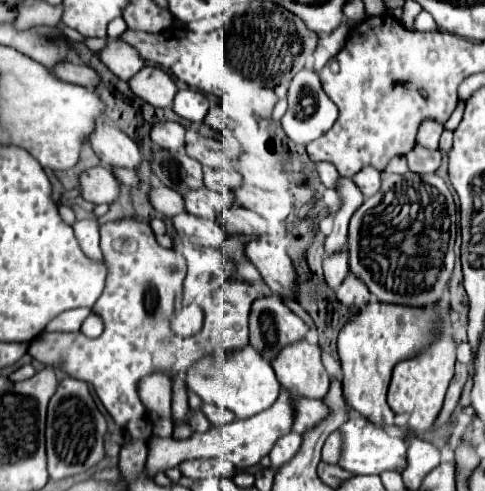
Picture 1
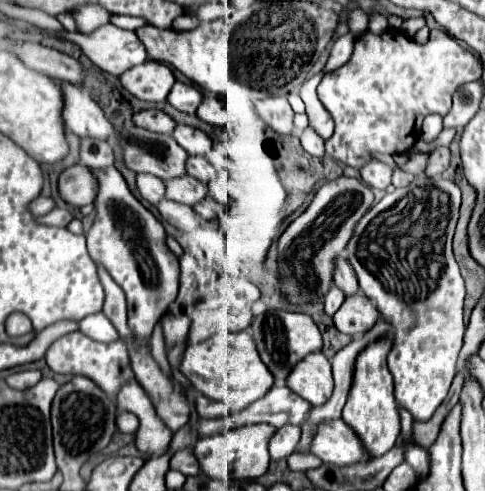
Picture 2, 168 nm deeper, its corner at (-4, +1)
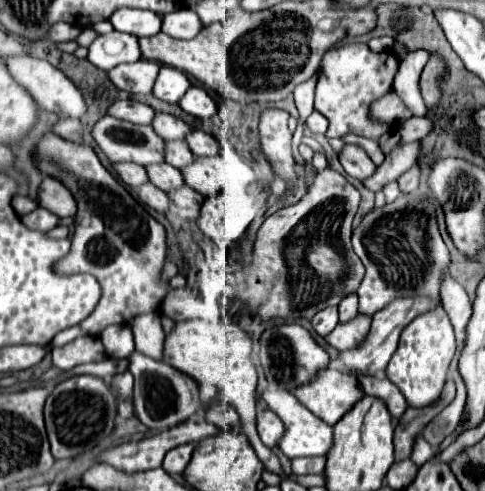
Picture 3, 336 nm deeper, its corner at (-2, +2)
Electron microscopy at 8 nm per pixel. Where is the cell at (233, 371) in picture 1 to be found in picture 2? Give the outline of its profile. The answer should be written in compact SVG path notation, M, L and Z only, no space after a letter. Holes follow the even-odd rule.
M247 332L215 334L205 342L187 346L179 370L201 394L211 400L223 402L229 412L245 410L249 404L253 404L257 398L263 398L263 394L273 388L273 376L269 374L269 368L261 362L255 342Z

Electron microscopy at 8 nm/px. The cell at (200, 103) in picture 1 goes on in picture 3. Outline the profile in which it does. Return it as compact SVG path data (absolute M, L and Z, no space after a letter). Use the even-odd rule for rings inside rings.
M161 65L159 77L155 79L155 85L153 85L153 95L161 101L177 103L189 87L191 87L189 79L179 69L171 69L167 65Z

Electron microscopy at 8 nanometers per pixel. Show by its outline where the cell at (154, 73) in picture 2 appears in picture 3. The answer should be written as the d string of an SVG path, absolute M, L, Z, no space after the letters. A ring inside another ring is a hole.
M139 59L137 63L123 63L119 67L113 67L107 75L117 89L123 89L127 93L147 95L153 91L157 73L159 65L155 61Z

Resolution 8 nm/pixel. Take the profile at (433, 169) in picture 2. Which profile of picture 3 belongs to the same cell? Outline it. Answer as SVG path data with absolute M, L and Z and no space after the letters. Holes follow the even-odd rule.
M411 167L407 173L403 173L399 179L397 179L397 185L399 185L399 191L401 193L413 193L419 185L419 167Z

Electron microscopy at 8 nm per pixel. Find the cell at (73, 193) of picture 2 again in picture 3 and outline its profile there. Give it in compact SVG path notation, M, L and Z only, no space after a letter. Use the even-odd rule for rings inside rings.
M45 177L37 191L37 205L51 209L51 213L57 213L57 217L73 217L77 211L73 195L67 191L65 185L61 185L57 179Z

